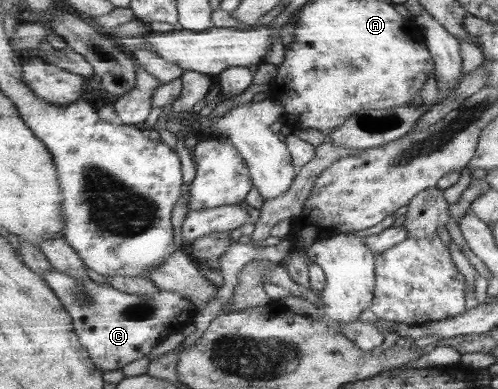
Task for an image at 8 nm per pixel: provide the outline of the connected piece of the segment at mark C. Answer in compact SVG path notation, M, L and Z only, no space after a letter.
M54 267L44 274L44 279L73 316L75 331L82 345L89 351L96 367L103 371L124 369L135 359L146 357L168 335L186 330L198 315L197 307L185 295L173 291L130 295L106 283L99 285L91 280L74 278Z

